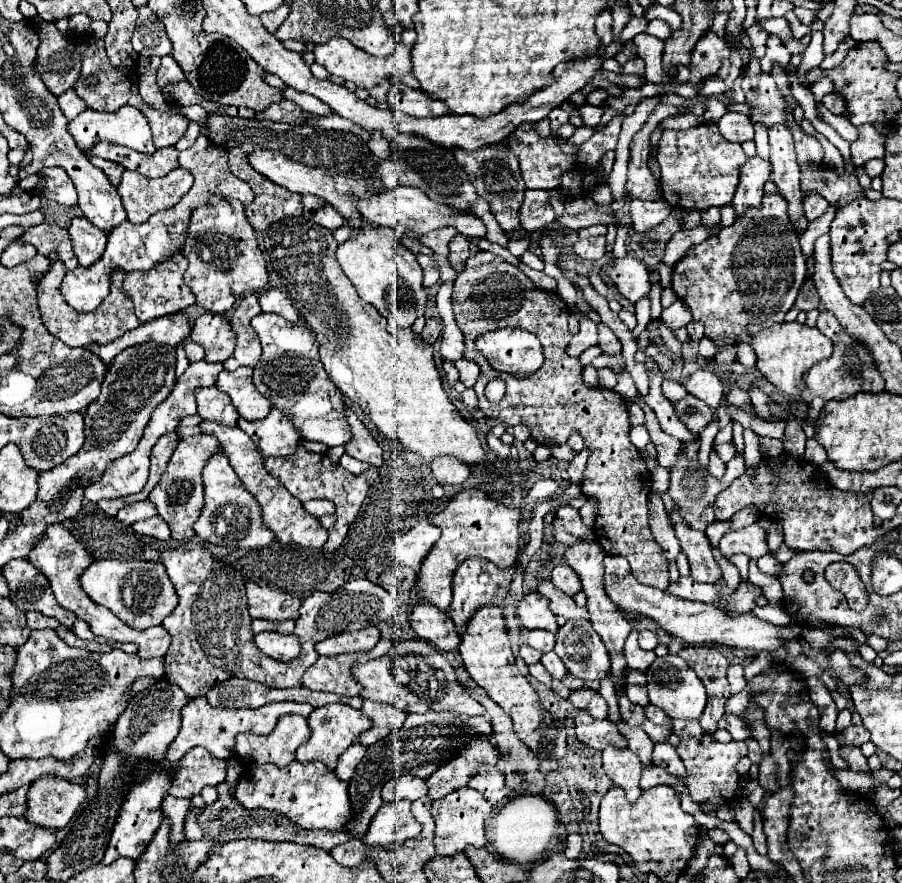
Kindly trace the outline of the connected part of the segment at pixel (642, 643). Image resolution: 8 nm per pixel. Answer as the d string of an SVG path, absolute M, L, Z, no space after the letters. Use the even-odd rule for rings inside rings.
M643 629L641 633L639 633L639 647L641 649L645 649L645 651L649 651L649 649L655 649L657 647L657 635L653 633L653 631L647 631L647 629Z

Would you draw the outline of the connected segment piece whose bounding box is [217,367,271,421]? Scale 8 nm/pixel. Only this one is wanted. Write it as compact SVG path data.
M241 367L237 371L221 371L217 387L231 397L233 407L243 419L257 421L269 415L271 405L253 385L251 373L253 373L251 367Z

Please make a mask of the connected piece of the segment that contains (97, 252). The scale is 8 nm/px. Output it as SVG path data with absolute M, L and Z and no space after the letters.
M75 217L69 225L69 237L79 265L89 267L101 259L101 253L105 251L107 243L107 233L97 229L91 221L87 221L85 217Z

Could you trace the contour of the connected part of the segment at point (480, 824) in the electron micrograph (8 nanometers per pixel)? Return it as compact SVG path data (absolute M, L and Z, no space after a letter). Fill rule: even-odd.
M461 787L437 801L433 801L431 805L431 817L435 821L435 849L437 855L447 857L447 855L455 855L465 851L469 845L473 847L485 847L487 839L485 839L485 821L491 815L493 805L489 801L485 801L481 797L481 793L477 793L471 787Z

